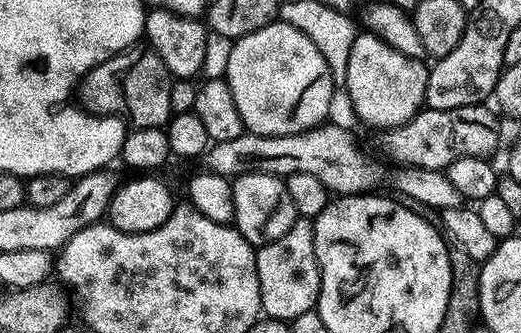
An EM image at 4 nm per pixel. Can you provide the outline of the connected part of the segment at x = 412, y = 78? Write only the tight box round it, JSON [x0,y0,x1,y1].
[342,33,429,132]

